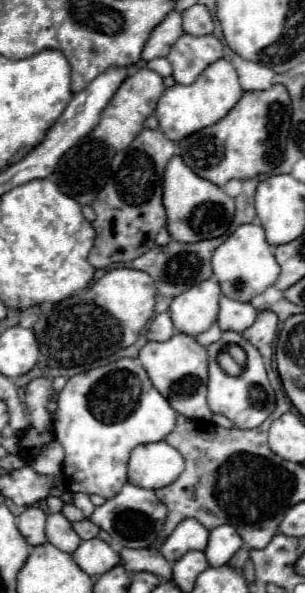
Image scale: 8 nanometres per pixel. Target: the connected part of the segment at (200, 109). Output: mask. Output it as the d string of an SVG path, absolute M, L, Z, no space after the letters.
M219 59L215 63L211 63L199 77L195 83L191 85L173 85L169 87L163 97L157 103L155 115L159 119L159 129L163 131L163 135L171 141L181 141L187 135L209 127L213 123L217 123L219 119L223 119L233 107L235 103L241 99L243 89L239 85L239 77L235 67L225 61Z

